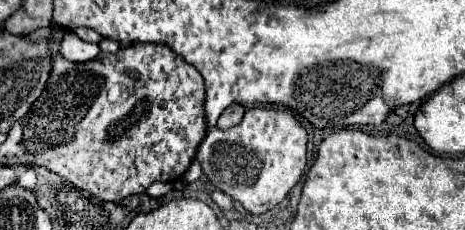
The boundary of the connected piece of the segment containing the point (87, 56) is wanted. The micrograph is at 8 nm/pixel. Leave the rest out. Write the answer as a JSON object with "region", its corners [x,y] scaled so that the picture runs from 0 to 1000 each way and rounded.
{"region":[[[142,139],[138,174],[133,174],[133,209],[129,235],[151,261],[151,270],[189,270],[198,252],[206,252],[215,226],[211,191],[194,191],[172,174],[159,139]]]}

